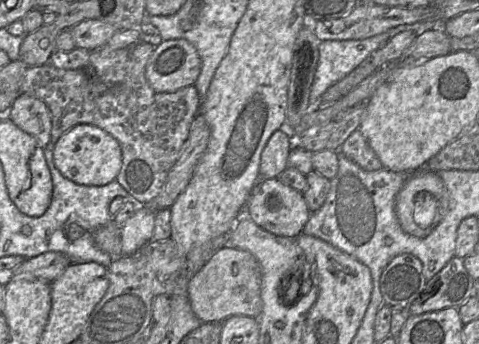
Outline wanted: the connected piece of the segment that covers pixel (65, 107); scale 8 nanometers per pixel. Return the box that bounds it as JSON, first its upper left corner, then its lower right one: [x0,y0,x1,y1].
[21,41,201,205]

